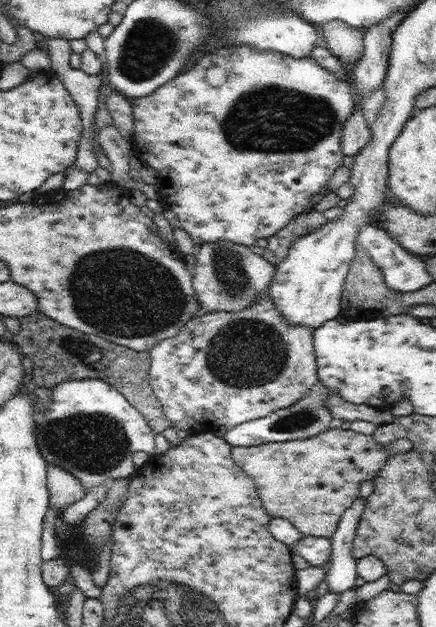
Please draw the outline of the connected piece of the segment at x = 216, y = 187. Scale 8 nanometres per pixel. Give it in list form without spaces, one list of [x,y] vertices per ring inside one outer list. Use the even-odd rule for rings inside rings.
[[[246,43],[234,45],[234,47],[220,47],[220,49],[216,49],[216,53],[206,53],[204,57],[200,57],[196,61],[196,65],[192,65],[192,69],[188,69],[188,71],[176,75],[174,79],[166,81],[154,93],[150,93],[146,97],[136,97],[132,101],[132,115],[134,115],[132,153],[140,159],[140,163],[144,167],[152,167],[156,171],[156,187],[158,187],[158,197],[160,197],[158,201],[178,217],[180,229],[190,237],[190,241],[194,245],[216,243],[216,241],[224,239],[228,243],[244,245],[244,247],[250,249],[250,245],[254,245],[258,239],[274,237],[296,215],[314,211],[314,207],[330,193],[330,187],[326,183],[332,179],[334,171],[338,167],[342,167],[342,161],[346,157],[342,153],[340,141],[342,141],[344,123],[352,115],[354,107],[356,107],[356,101],[354,101],[354,95],[352,95],[350,79],[348,77],[342,79],[336,73],[330,73],[328,69],[318,65],[312,57],[294,59],[294,57],[288,57],[288,55],[282,55],[282,53],[276,53],[276,51],[258,51],[258,49],[254,49]],[[208,67],[222,67],[224,69],[226,79],[220,87],[208,85],[208,81],[204,77]]]

